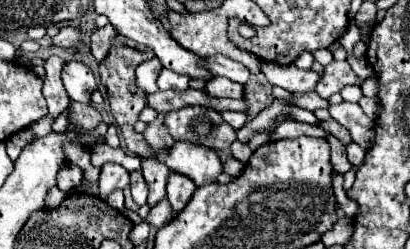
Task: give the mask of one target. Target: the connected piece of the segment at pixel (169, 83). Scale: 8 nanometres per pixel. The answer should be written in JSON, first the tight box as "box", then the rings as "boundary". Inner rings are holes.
{"box":[158,68,190,90],"boundary":[[[166,68],[158,76],[158,88],[160,90],[186,90],[190,78],[176,74],[176,72],[166,72]]]}

